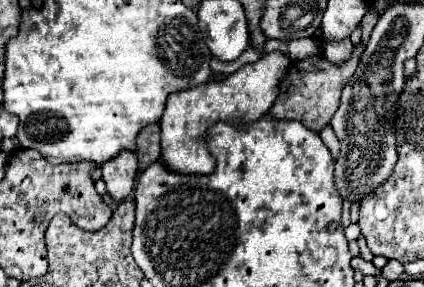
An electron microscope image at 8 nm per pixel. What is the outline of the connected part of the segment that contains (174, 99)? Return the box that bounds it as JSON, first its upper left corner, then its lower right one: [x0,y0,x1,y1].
[160,50,290,174]

